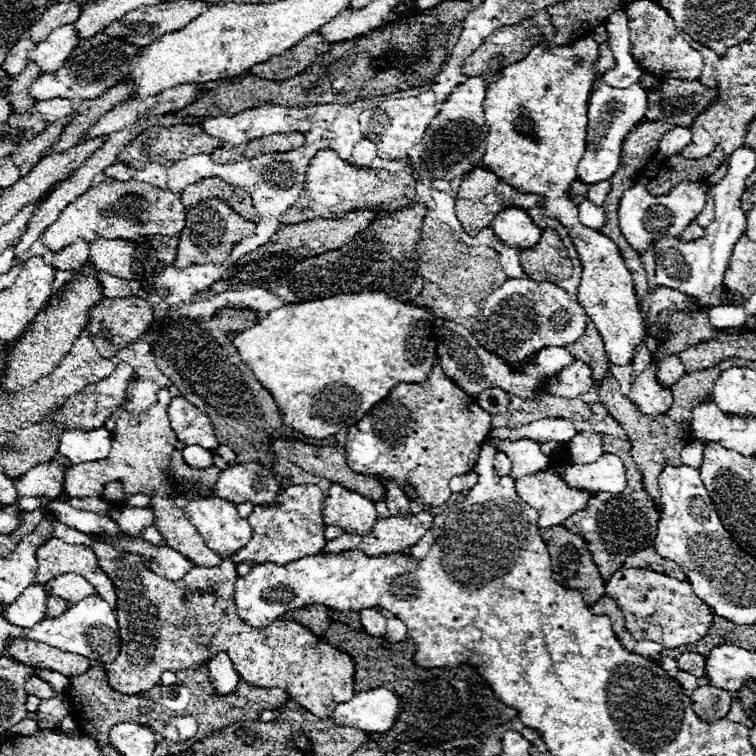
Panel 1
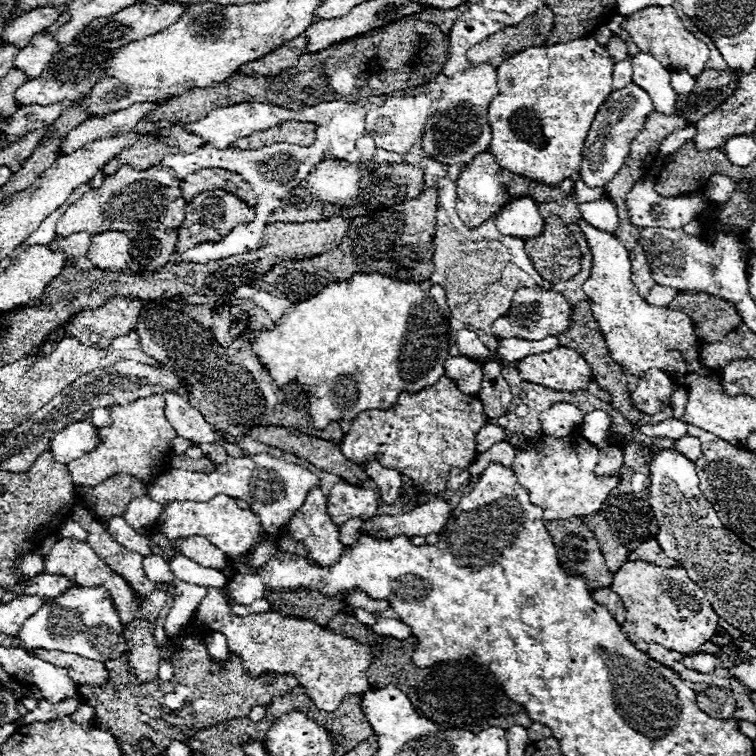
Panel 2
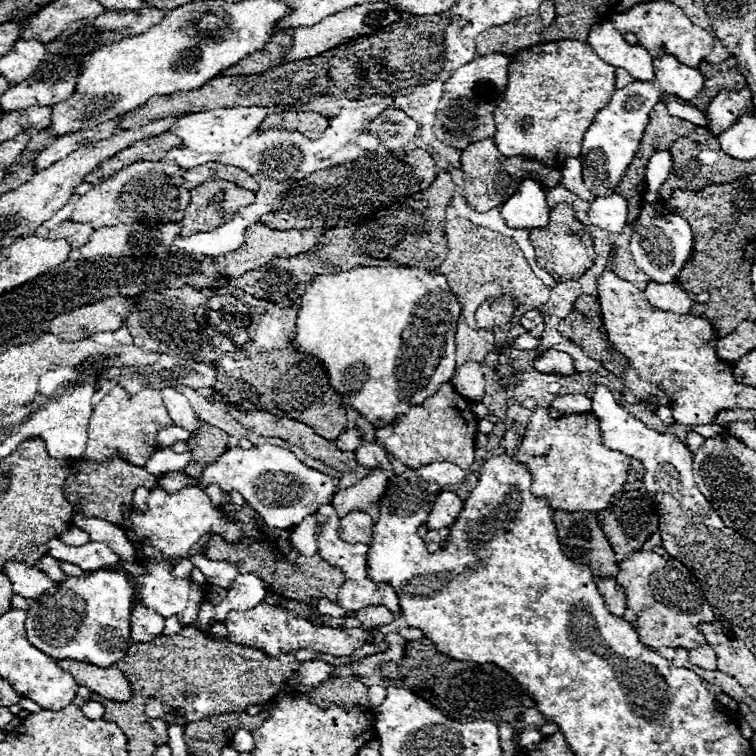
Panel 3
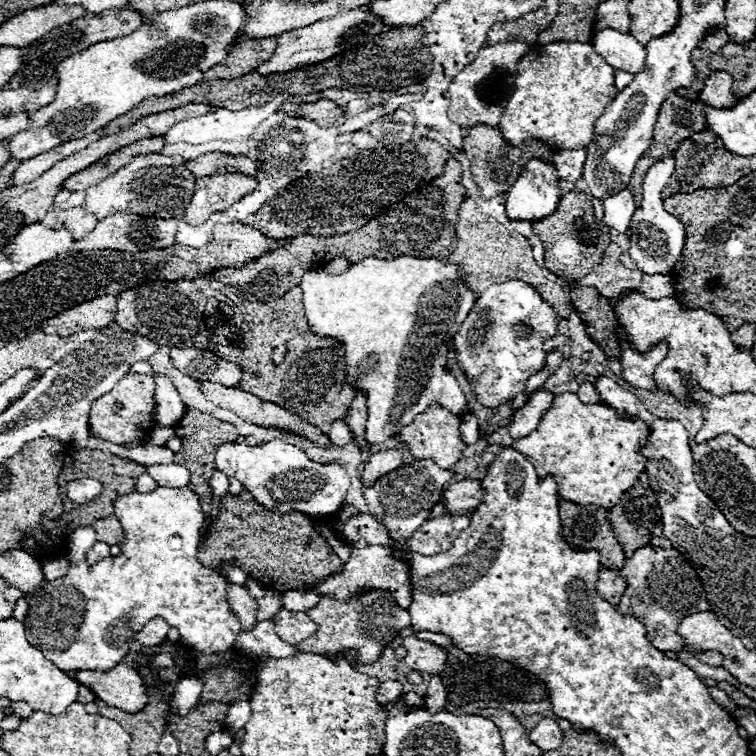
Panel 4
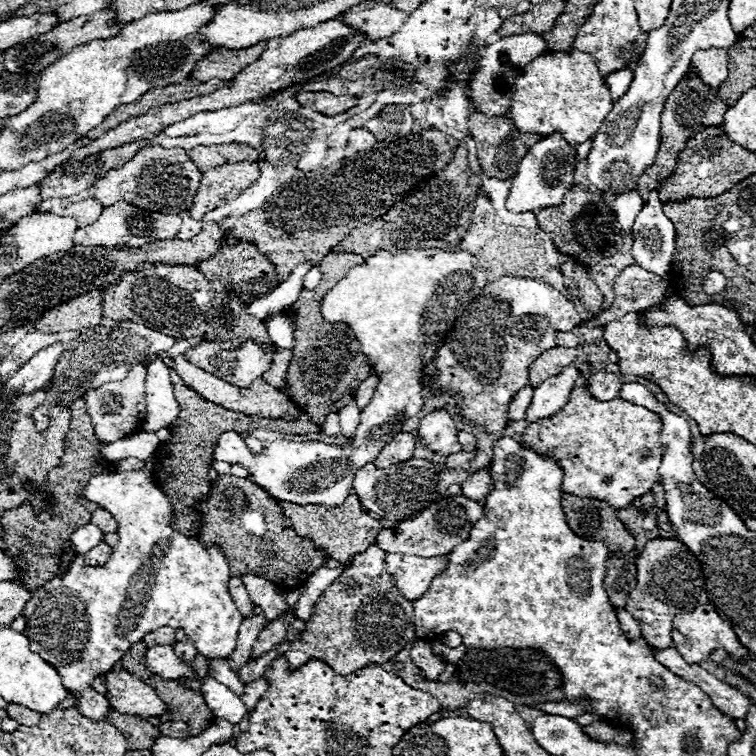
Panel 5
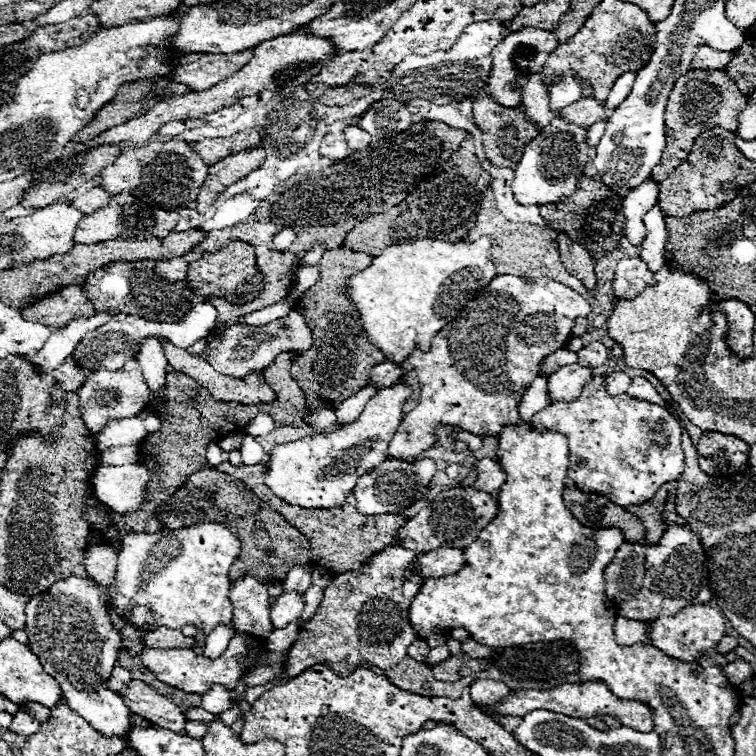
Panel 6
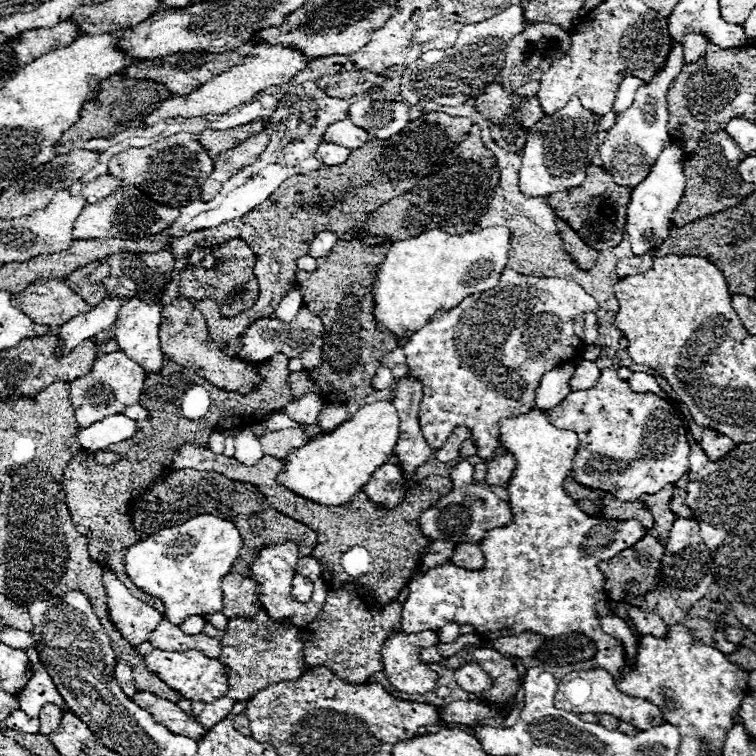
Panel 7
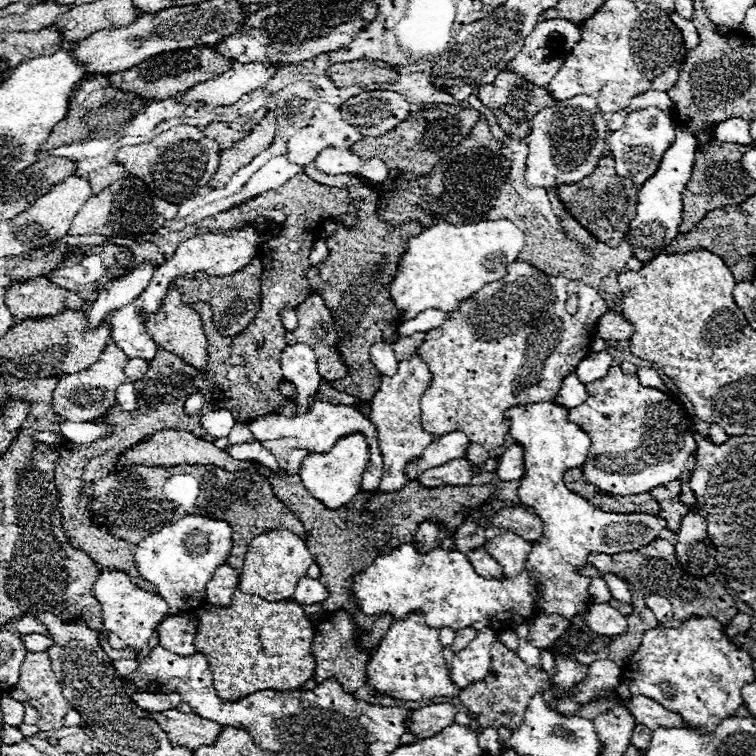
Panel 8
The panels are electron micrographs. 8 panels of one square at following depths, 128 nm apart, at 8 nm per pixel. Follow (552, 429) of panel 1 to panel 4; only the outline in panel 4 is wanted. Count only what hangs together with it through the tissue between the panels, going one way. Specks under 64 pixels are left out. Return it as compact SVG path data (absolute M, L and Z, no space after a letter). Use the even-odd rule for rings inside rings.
M582 382L578 394L580 394L580 400L584 400L586 404L598 404L600 402L600 394L596 390L596 384L592 384L592 382Z

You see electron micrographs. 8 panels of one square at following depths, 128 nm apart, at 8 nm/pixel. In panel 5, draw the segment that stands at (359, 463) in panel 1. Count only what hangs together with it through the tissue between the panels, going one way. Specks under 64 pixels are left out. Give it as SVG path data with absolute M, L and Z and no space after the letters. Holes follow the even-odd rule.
M444 410L424 416L418 426L418 434L420 434L422 442L434 452L450 456L450 454L456 454L462 450L462 446L458 442L456 424ZM330 412L322 424L322 432L328 434L328 436L334 436L334 434L340 434L340 424L338 424L338 414L336 412Z

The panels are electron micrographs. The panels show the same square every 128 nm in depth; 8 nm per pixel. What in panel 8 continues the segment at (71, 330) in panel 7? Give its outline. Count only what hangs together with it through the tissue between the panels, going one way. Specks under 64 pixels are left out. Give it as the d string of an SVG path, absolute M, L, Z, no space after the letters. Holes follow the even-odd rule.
M142 262L140 266L136 266L128 276L110 280L104 290L98 294L96 302L92 304L90 312L86 312L88 322L92 326L100 324L100 320L104 320L112 310L124 308L128 306L132 300L136 300L144 288L150 284L152 276L154 276L154 266L150 262Z

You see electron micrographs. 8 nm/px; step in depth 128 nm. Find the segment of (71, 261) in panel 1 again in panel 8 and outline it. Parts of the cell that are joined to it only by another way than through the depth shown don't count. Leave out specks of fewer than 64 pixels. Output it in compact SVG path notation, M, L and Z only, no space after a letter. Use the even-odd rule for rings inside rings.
M112 162L112 164L108 164L108 166L104 166L104 168L96 170L96 172L92 172L92 174L88 176L88 182L92 184L92 192L96 194L96 192L102 192L108 184L116 182L116 180L122 178L122 176L128 176L126 168L124 168L122 164Z

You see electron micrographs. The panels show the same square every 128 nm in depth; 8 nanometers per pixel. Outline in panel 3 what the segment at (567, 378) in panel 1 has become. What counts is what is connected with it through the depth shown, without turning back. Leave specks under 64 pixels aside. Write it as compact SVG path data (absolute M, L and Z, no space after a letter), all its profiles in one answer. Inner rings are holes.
M550 350L542 356L538 356L532 366L538 372L560 372L560 374L572 374L574 372L570 356L566 352L558 352L558 350Z

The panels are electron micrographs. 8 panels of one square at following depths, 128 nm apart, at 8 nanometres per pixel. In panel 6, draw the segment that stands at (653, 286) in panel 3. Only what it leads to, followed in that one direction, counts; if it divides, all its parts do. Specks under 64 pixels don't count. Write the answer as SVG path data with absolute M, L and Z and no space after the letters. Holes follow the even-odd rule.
M636 256L636 258L624 258L618 262L616 268L616 278L614 278L614 296L616 300L620 298L632 298L640 294L648 284L652 284L652 272L648 270L646 262Z

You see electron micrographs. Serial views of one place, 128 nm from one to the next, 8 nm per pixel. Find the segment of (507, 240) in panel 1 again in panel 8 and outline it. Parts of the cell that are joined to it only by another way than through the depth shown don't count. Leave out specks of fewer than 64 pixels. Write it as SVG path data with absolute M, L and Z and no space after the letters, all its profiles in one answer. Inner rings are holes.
M578 94L568 100L558 100L550 108L542 108L530 122L528 160L524 180L528 186L556 188L560 184L572 184L588 176L602 158L608 136L608 122L596 100L586 94Z

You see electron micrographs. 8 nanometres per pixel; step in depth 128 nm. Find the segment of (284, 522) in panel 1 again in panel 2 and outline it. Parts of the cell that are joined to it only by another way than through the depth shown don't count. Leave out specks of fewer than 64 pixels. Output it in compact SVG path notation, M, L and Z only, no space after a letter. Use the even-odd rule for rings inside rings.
M320 488L308 492L304 506L296 512L284 534L292 534L308 548L308 558L320 566L332 566L344 554L346 546L340 542L340 528L326 512L326 496Z

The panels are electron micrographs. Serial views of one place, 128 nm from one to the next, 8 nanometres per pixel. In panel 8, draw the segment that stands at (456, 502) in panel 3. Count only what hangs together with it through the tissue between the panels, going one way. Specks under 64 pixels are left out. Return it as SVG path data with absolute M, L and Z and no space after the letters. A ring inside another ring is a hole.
M512 444L510 448L506 448L496 472L498 472L500 480L520 480L524 476L524 472L526 472L522 446Z

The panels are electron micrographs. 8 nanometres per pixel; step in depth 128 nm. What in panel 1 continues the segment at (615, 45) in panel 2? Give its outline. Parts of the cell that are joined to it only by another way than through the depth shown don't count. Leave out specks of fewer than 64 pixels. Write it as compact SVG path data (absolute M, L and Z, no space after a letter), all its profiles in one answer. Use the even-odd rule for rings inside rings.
M604 42L604 44L600 44L600 62L596 64L596 72L602 74L608 68L612 68L612 64L614 64L614 54L612 54L610 46Z

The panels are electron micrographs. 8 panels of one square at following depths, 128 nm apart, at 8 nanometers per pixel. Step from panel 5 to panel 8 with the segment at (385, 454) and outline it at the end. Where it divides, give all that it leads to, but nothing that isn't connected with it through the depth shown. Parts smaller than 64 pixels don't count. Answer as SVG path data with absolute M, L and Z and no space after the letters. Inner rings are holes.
M514 262L512 266L508 266L508 274L494 282L494 284L486 284L482 290L476 292L476 296L468 302L462 302L460 304L460 310L458 312L452 312L450 318L428 332L426 340L422 342L422 346L416 350L420 352L420 358L428 364L428 370L432 372L432 384L428 386L428 390L422 394L422 424L424 424L424 430L426 432L432 432L434 436L444 436L446 432L464 432L474 444L480 444L482 448L486 448L488 452L494 452L494 448L500 448L504 444L504 436L510 428L510 420L506 418L506 410L510 406L516 406L516 404L534 404L534 402L540 402L540 400L554 400L558 396L558 390L562 386L562 380L576 372L578 364L584 360L584 356L588 356L592 350L590 350L590 344L592 344L592 338L596 336L596 324L598 324L598 318L602 314L606 314L610 308L608 304L604 302L604 298L590 286L586 286L584 282L580 280L570 280L570 278L564 278L564 276L548 276L544 272L540 272L538 268L526 264L526 262ZM570 296L576 296L578 298L578 310L576 314L570 314L566 310L566 300Z

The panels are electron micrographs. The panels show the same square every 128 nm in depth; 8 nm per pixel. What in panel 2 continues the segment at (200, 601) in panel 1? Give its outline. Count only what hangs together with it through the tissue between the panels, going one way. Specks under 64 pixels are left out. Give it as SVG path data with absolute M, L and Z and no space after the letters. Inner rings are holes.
M78 508L76 512L72 512L70 518L74 522L78 522L88 532L88 544L92 546L92 550L110 568L116 568L116 572L120 572L120 576L124 576L130 584L134 584L140 598L144 598L144 594L148 594L152 590L164 590L166 592L164 584L154 584L144 576L144 572L142 572L142 554L126 550L122 544L118 544L108 534L108 530L90 516L88 510ZM208 588L208 594L198 606L200 622L188 624L186 634L206 636L208 632L224 632L230 652L242 656L244 666L252 676L264 674L294 674L300 680L300 686L308 690L312 702L324 710L336 710L346 694L362 694L370 690L368 684L368 666L374 656L374 648L346 638L326 628L318 626L314 620L306 618L286 618L276 612L262 612L250 616L236 616L220 588ZM134 622L132 626L128 626L126 652L130 654L132 668L140 682L148 682L158 676L158 662L162 654L154 644L154 634L150 632L148 622Z

